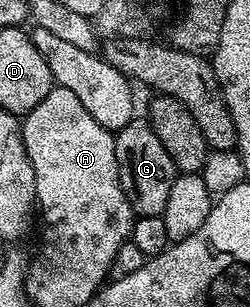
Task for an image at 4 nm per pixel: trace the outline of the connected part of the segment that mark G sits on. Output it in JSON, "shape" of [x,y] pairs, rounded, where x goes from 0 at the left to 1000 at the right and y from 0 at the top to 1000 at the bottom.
{"shape":[[[540,384],[464,430],[460,515],[484,603],[536,694],[548,704],[644,700],[668,671],[668,645],[684,635],[684,606],[716,564],[700,528],[684,528],[684,502],[652,489],[652,463],[636,463],[636,436],[620,436],[592,388]]]}

